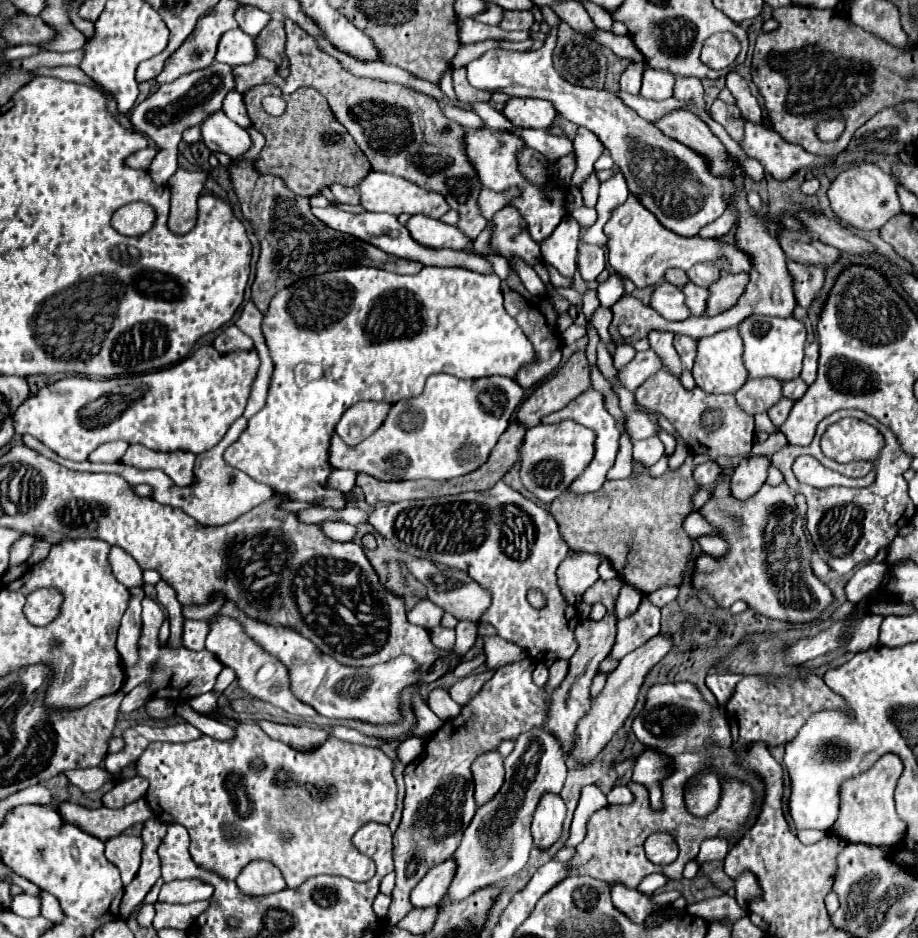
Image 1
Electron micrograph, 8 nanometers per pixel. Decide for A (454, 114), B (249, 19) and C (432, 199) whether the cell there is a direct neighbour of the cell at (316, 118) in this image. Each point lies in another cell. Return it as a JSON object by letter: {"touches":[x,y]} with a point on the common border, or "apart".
{"A":"apart","B":"apart","C":{"touches":[362,178]}}

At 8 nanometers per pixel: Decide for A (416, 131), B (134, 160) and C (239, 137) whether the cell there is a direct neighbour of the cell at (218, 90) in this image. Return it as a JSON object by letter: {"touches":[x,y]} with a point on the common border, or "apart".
{"A":{"touches":[233,78]},"B":{"touches":[152,160]},"C":{"touches":[209,115]}}

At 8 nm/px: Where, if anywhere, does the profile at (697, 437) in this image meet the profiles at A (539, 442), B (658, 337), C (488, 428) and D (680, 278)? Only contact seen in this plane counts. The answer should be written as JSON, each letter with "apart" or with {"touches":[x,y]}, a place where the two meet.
{"A":"apart","B":{"touches":[670,373]},"C":"apart","D":"apart"}

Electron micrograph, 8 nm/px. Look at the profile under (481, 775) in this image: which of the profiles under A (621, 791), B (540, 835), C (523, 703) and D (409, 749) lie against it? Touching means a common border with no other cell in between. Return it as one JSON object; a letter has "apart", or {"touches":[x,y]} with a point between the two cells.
{"A":"apart","B":"apart","C":{"touches":[472,776]},"D":"apart"}

